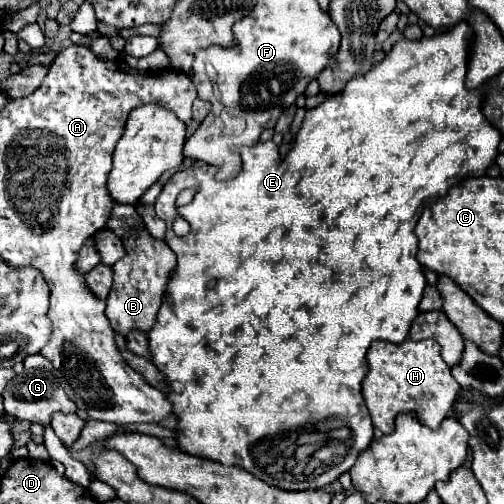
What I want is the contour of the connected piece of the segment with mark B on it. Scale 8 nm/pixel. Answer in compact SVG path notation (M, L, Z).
M144 226L130 228L122 236L122 242L126 248L126 256L124 260L112 266L114 284L110 296L106 298L106 316L112 328L122 336L126 336L130 328L140 328L142 332L148 332L152 328L156 320L156 312L162 304L166 284L176 266L176 256L164 240L154 238Z

